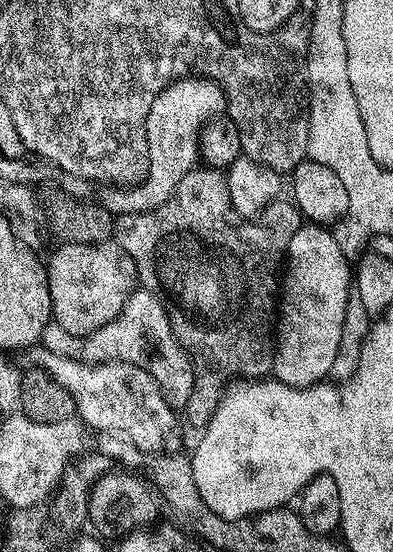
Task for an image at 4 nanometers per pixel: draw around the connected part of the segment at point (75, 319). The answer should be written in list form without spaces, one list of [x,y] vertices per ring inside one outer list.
[[[62,243],[51,253],[46,263],[48,277],[48,293],[52,297],[52,319],[59,323],[68,333],[87,335],[96,333],[104,325],[115,319],[124,309],[130,294],[139,286],[136,265],[128,253],[117,243]]]

